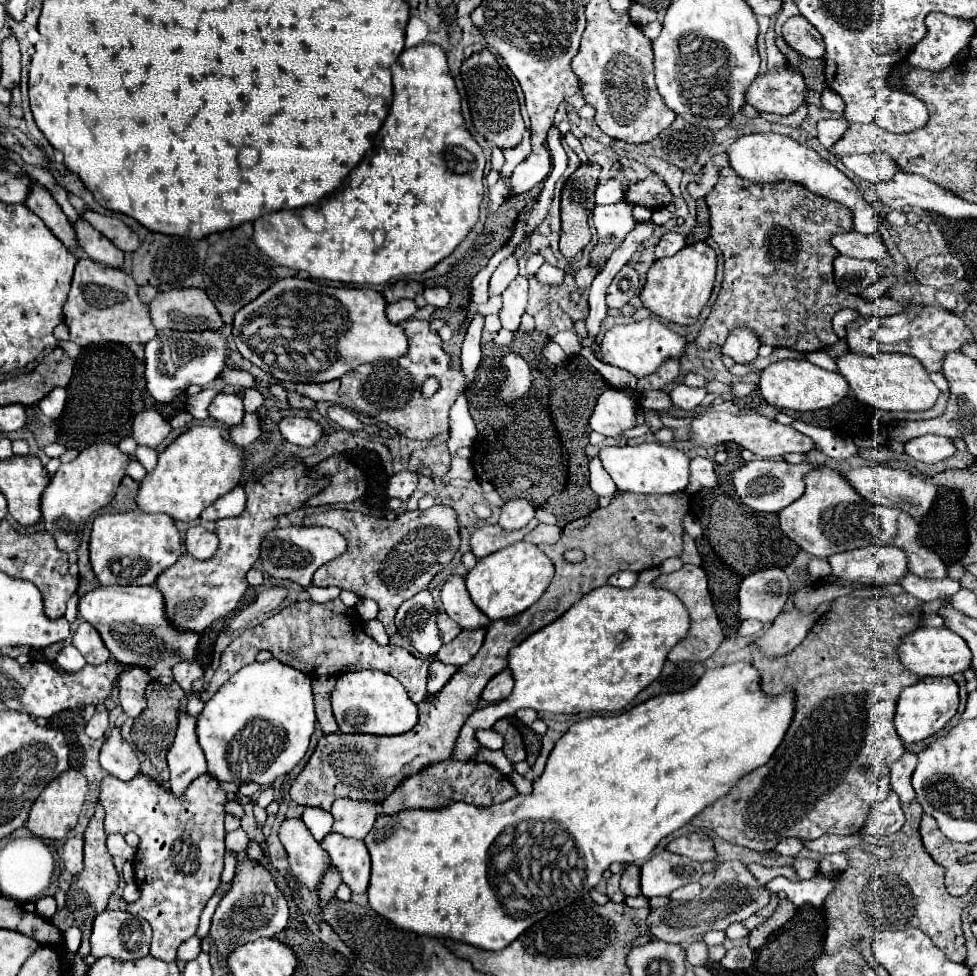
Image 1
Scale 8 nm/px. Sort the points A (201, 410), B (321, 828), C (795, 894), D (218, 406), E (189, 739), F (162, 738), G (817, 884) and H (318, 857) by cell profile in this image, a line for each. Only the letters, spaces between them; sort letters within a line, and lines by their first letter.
A
B
C G
D
E
F
H

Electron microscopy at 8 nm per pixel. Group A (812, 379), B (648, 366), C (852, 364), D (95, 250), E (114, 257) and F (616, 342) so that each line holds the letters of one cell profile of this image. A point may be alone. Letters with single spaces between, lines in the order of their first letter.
A
B F
C
D E

